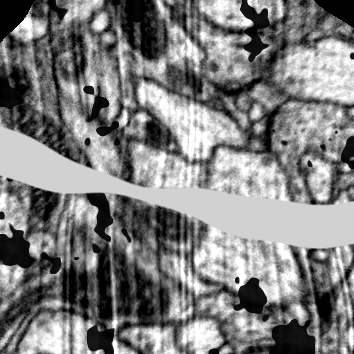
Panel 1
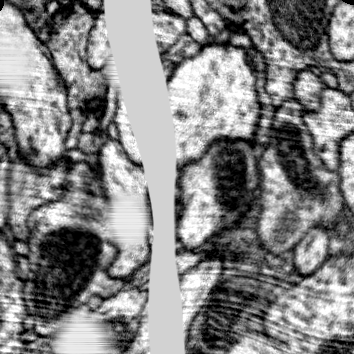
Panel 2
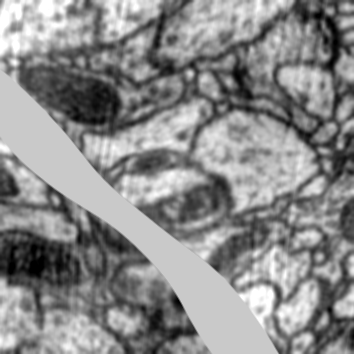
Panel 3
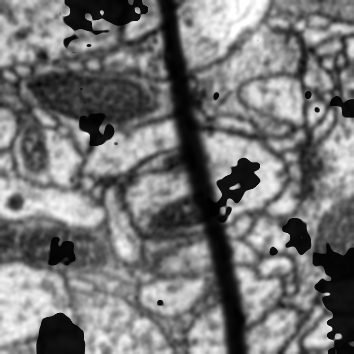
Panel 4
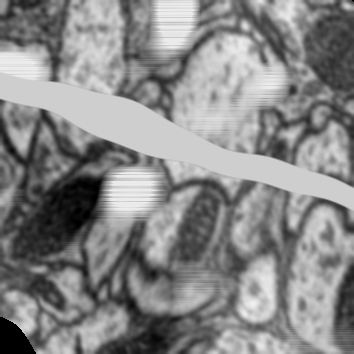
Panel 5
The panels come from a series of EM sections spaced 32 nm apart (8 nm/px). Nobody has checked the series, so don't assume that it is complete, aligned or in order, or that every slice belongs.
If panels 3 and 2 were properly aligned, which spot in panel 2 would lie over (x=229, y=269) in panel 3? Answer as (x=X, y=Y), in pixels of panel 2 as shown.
(x=314, y=167)

